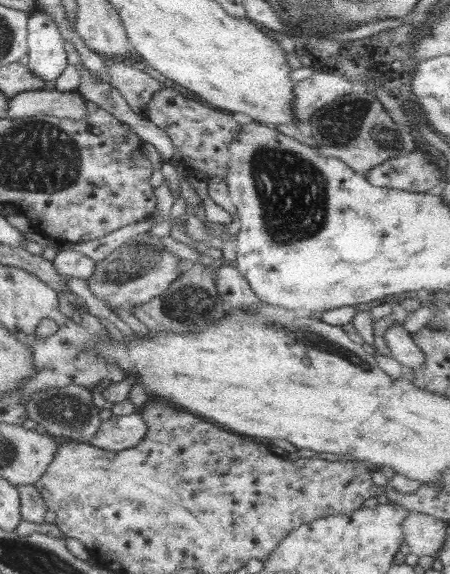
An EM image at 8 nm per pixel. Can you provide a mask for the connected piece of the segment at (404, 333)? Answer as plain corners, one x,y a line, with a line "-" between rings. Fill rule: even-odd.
393,324
388,330
385,330
382,336
387,347
391,350
390,356
403,366
409,367
412,371
424,366
424,353
403,324

